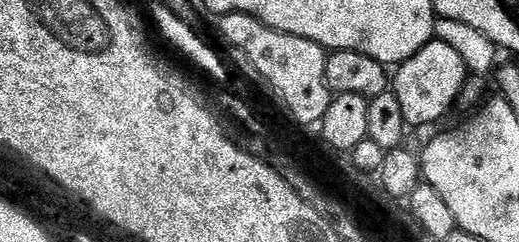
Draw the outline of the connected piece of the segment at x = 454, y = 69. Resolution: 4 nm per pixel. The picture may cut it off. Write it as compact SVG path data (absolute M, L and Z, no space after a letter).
M432 39L407 61L397 66L392 77L392 91L400 99L407 126L434 125L450 108L459 104L466 87L468 70L464 59L448 43Z

